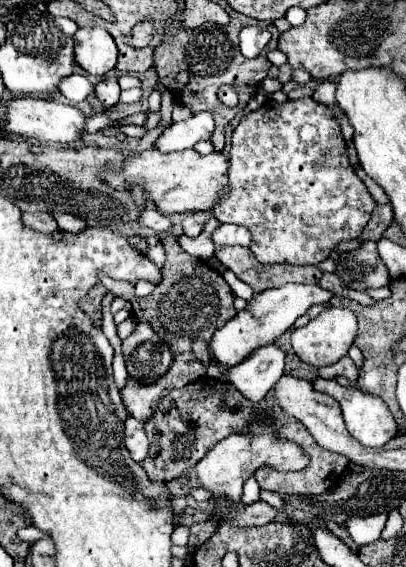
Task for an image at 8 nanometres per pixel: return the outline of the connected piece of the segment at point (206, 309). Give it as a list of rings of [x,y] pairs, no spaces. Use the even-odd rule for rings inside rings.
[[[167,236],[163,240],[163,246],[167,252],[163,282],[149,296],[135,296],[134,285],[127,281],[113,280],[102,272],[98,273],[98,277],[109,292],[131,302],[133,314],[141,322],[151,322],[155,332],[159,332],[159,336],[163,336],[163,340],[167,340],[167,344],[171,346],[173,356],[179,356],[183,352],[193,354],[191,342],[195,338],[205,338],[209,342],[215,330],[223,328],[237,314],[233,306],[233,292],[217,270],[213,270],[207,262],[185,254],[173,236]]]

